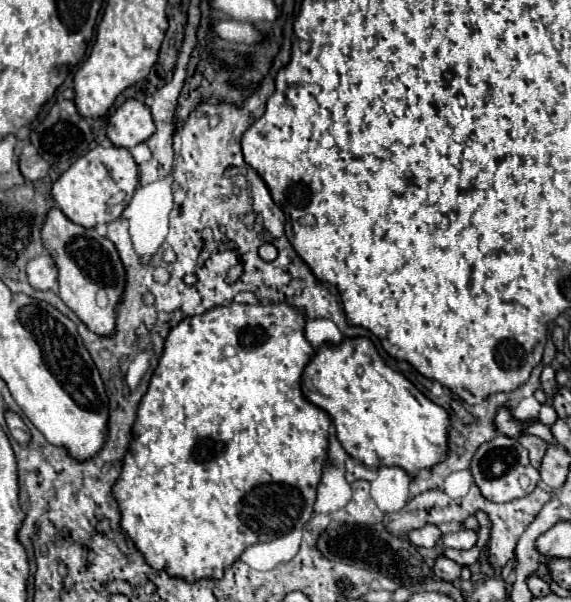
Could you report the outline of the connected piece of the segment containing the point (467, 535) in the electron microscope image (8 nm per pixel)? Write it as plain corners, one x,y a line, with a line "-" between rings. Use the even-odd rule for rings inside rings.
459,528
455,532
443,534
441,536
441,544
447,548
457,548
457,550
469,550
473,548
477,542
477,532
469,530
469,528

